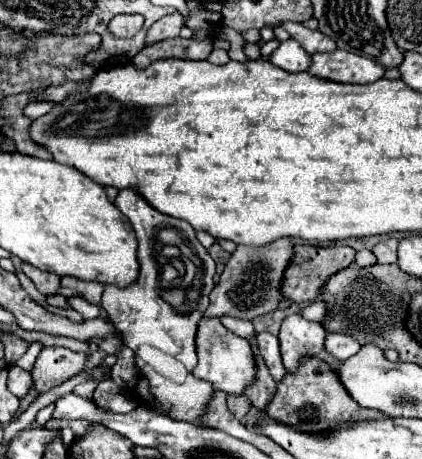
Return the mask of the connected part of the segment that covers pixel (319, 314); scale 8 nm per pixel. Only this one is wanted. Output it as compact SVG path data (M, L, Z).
M313 303L313 305L309 305L307 309L303 309L303 313L301 313L305 319L309 319L309 321L317 321L317 323L325 323L325 315L327 315L327 309L325 309L325 303Z

